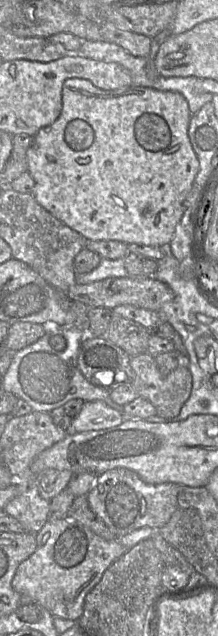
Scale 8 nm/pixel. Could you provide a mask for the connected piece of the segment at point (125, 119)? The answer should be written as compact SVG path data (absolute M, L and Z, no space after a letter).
M70 78L62 88L62 111L57 120L38 131L34 142L27 150L28 172L35 181L33 196L36 201L58 220L77 231L90 241L115 240L126 244L162 246L170 244L177 224L185 212L185 200L190 193L199 171L199 161L188 137L192 115L185 97L177 92L158 91L146 87L129 87L117 90L103 90L87 79Z

